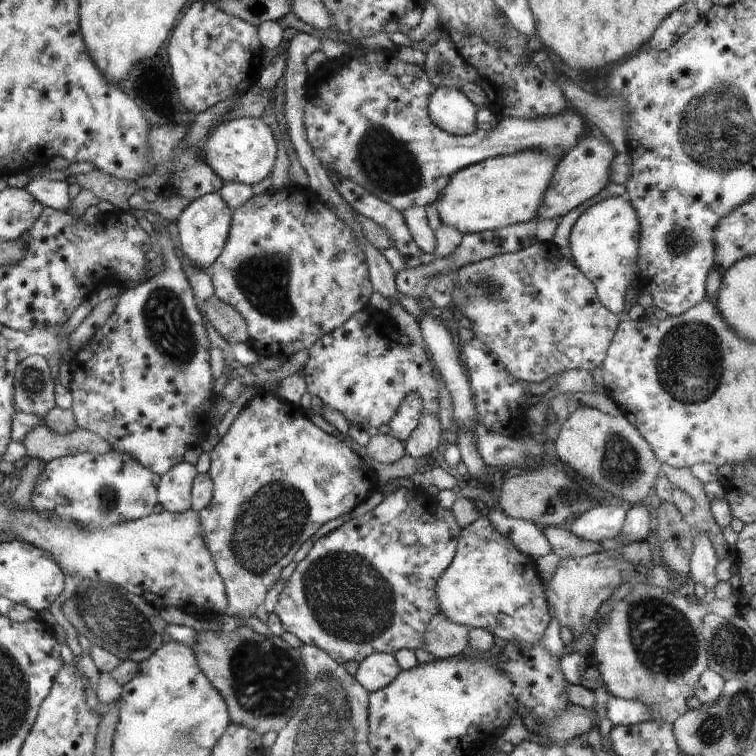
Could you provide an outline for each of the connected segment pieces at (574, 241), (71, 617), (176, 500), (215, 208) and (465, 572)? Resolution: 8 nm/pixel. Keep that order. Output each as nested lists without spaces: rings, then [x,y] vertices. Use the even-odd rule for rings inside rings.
[[[604,198],[578,217],[569,236],[572,260],[595,284],[602,303],[617,316],[626,308],[626,292],[630,284],[634,284],[634,276],[639,276],[636,258],[639,258],[638,230],[642,230],[642,226],[638,226],[638,219],[635,208],[624,198]]]
[[[82,580],[76,584],[72,596],[62,604],[62,612],[76,629],[78,639],[87,638],[91,645],[108,650],[121,661],[128,659],[138,663],[156,652],[168,626],[160,618],[160,608],[150,604],[111,582]]]
[[[187,461],[176,464],[159,484],[159,501],[166,511],[180,513],[190,511],[191,488],[198,477],[196,467]]]
[[[219,192],[208,193],[185,206],[182,214],[177,216],[175,224],[178,228],[180,248],[194,262],[194,266],[208,270],[215,260],[226,250],[227,240],[230,238],[233,214],[235,210],[227,206]]]
[[[489,515],[472,519],[460,533],[456,564],[440,580],[440,611],[448,620],[471,628],[483,628],[524,648],[542,640],[548,622],[548,602],[536,570],[535,558],[522,554],[508,536],[498,532]]]

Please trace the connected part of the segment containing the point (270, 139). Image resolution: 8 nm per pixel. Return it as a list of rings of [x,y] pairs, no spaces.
[[[240,116],[220,123],[207,136],[203,160],[208,160],[224,183],[236,181],[253,186],[272,172],[276,150],[274,134],[261,117]]]

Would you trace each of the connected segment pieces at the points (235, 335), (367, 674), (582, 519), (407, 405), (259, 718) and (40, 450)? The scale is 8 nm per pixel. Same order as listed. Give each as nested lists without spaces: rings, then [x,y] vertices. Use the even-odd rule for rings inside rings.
[[[214,295],[208,298],[202,304],[202,310],[212,328],[230,345],[245,343],[250,337],[243,315],[233,305],[221,301],[220,297]]]
[[[372,653],[362,663],[359,663],[355,678],[369,693],[372,693],[394,682],[401,671],[399,661],[394,655]]]
[[[618,505],[596,506],[570,521],[566,527],[582,540],[601,542],[605,539],[616,539],[621,534],[626,513]]]
[[[420,394],[408,395],[404,399],[403,406],[399,408],[399,412],[391,420],[391,435],[406,444],[408,437],[412,434],[414,428],[418,426],[422,414],[422,399]]]
[[[241,626],[233,631],[200,631],[197,634],[198,642],[193,649],[195,656],[207,679],[226,698],[231,722],[263,735],[270,731],[282,731],[299,712],[308,690],[307,666],[299,649],[293,648],[281,637],[271,633],[261,635],[248,626]]]
[[[42,424],[30,430],[22,443],[28,459],[38,458],[45,463],[50,459],[84,452],[106,454],[112,449],[101,436],[78,426],[72,432],[61,435]]]

